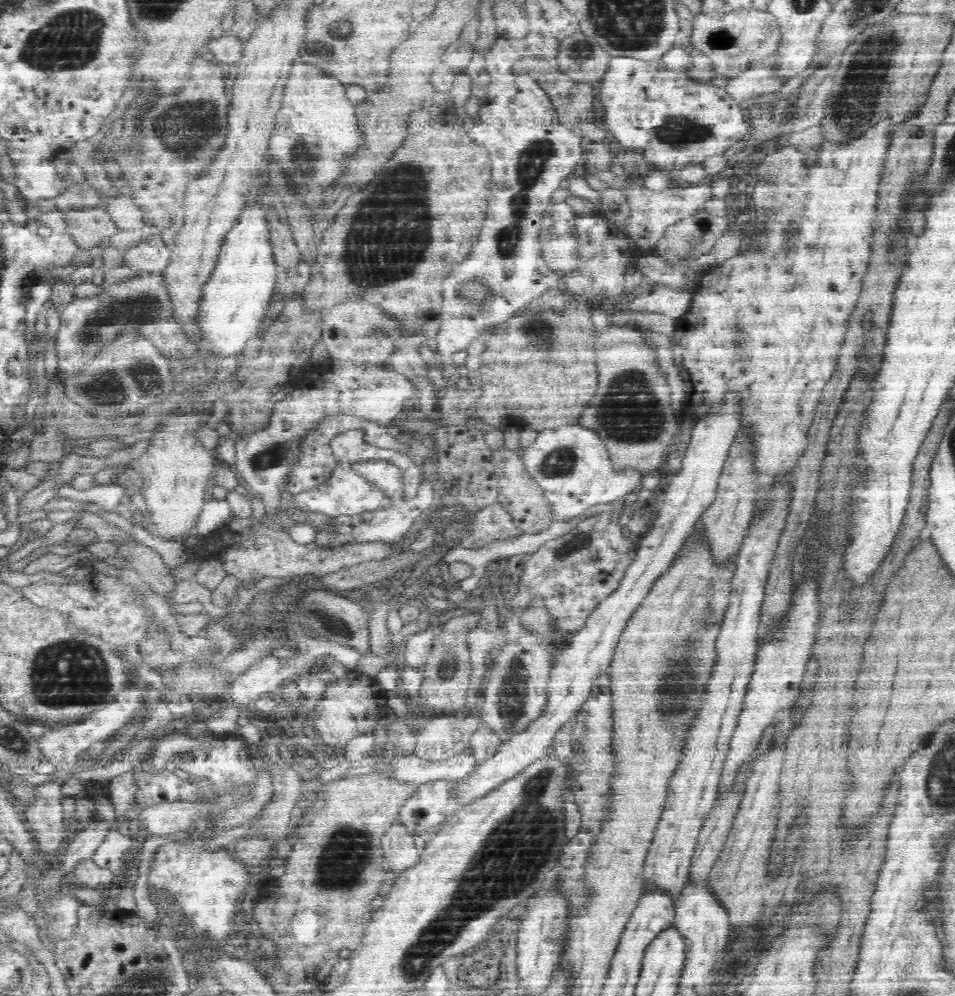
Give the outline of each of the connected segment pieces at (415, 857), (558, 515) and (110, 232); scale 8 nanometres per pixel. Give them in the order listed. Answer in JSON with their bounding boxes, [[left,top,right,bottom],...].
[[382,825,420,876],[522,423,644,520],[63,206,120,249]]

